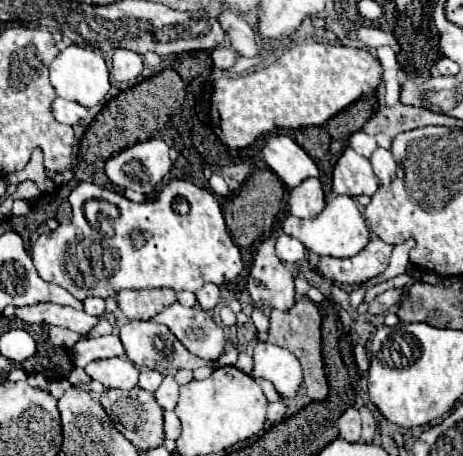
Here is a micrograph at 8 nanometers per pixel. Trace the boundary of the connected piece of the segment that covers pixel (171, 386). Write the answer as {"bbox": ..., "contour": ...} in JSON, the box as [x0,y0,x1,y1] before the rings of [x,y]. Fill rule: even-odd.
{"bbox":[155,376,179,410],"contour":[[[165,376],[161,386],[155,390],[155,400],[163,410],[173,410],[179,398],[179,384],[173,380],[173,376]]]}

